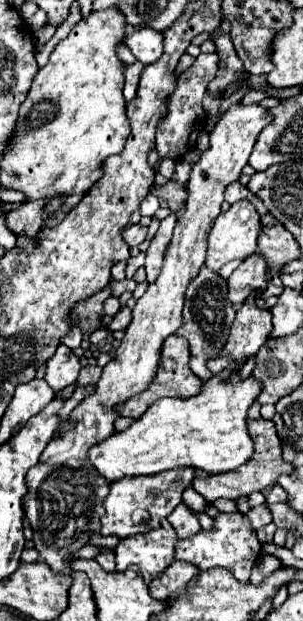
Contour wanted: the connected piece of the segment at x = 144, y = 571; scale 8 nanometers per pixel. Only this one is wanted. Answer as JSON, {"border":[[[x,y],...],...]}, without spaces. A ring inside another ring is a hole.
{"border":[[[161,519],[159,529],[151,529],[143,535],[125,537],[115,547],[117,571],[125,571],[129,565],[137,565],[143,579],[151,583],[175,561],[175,543],[177,533],[167,519]]]}

